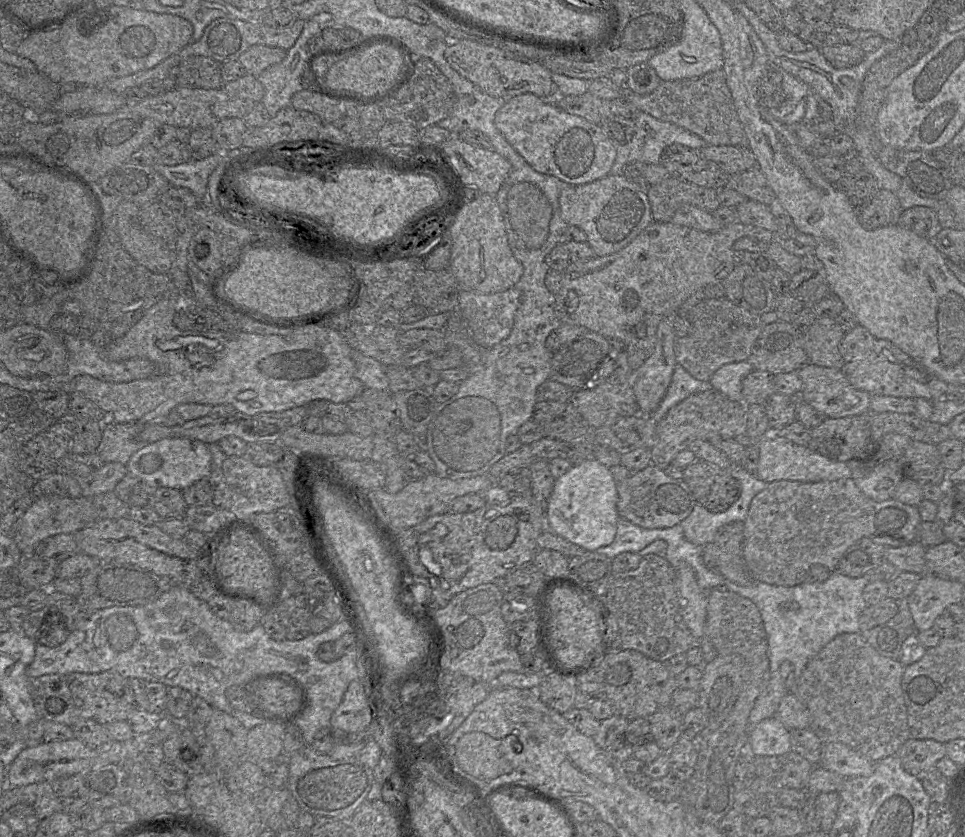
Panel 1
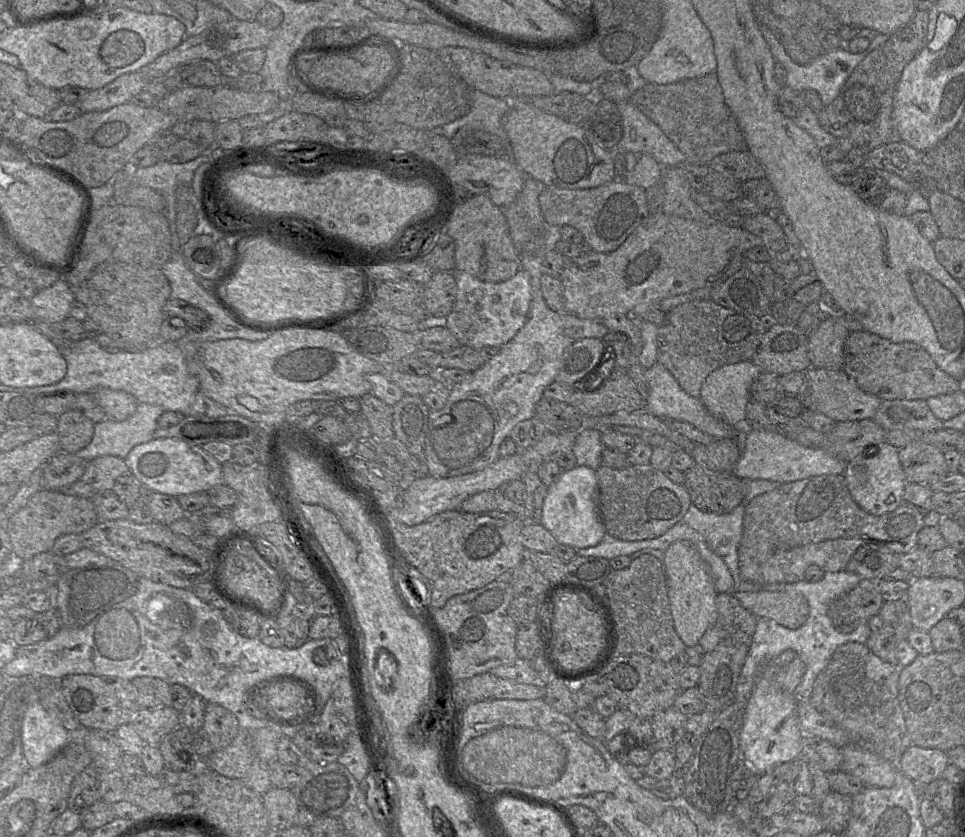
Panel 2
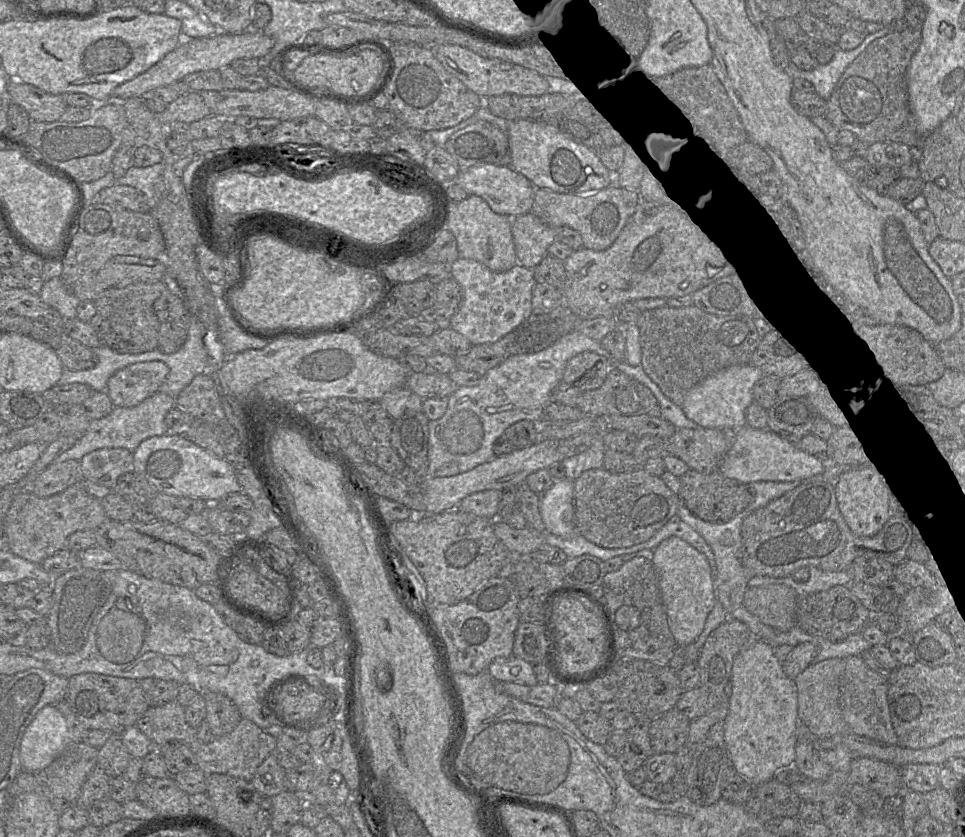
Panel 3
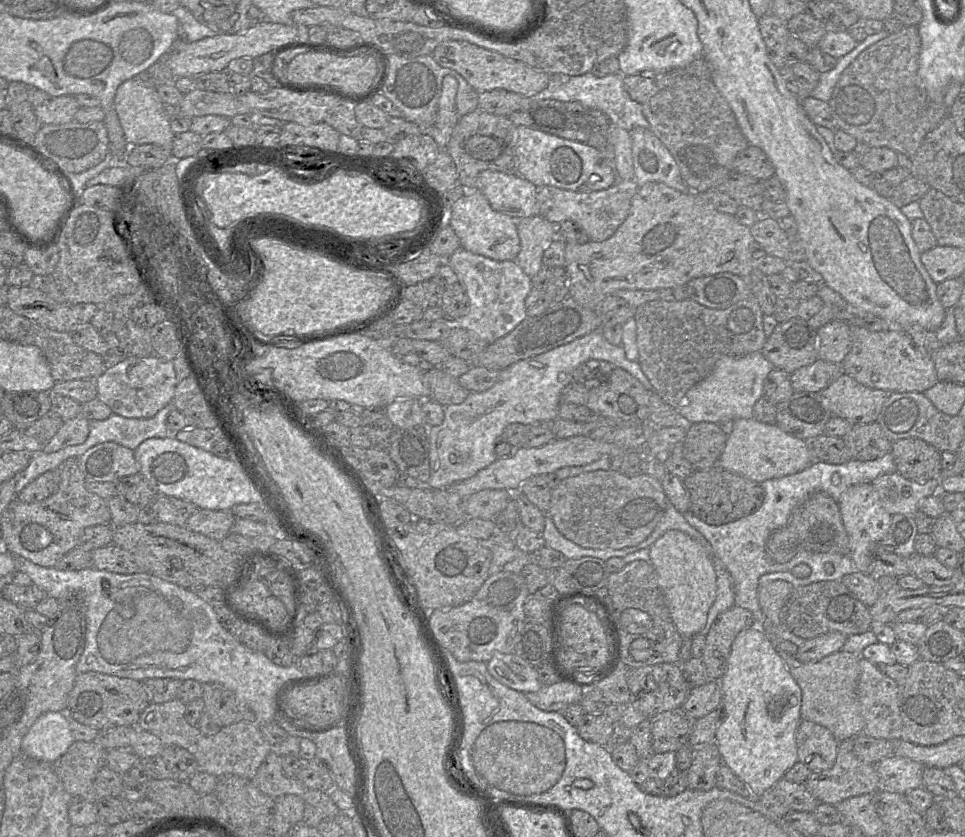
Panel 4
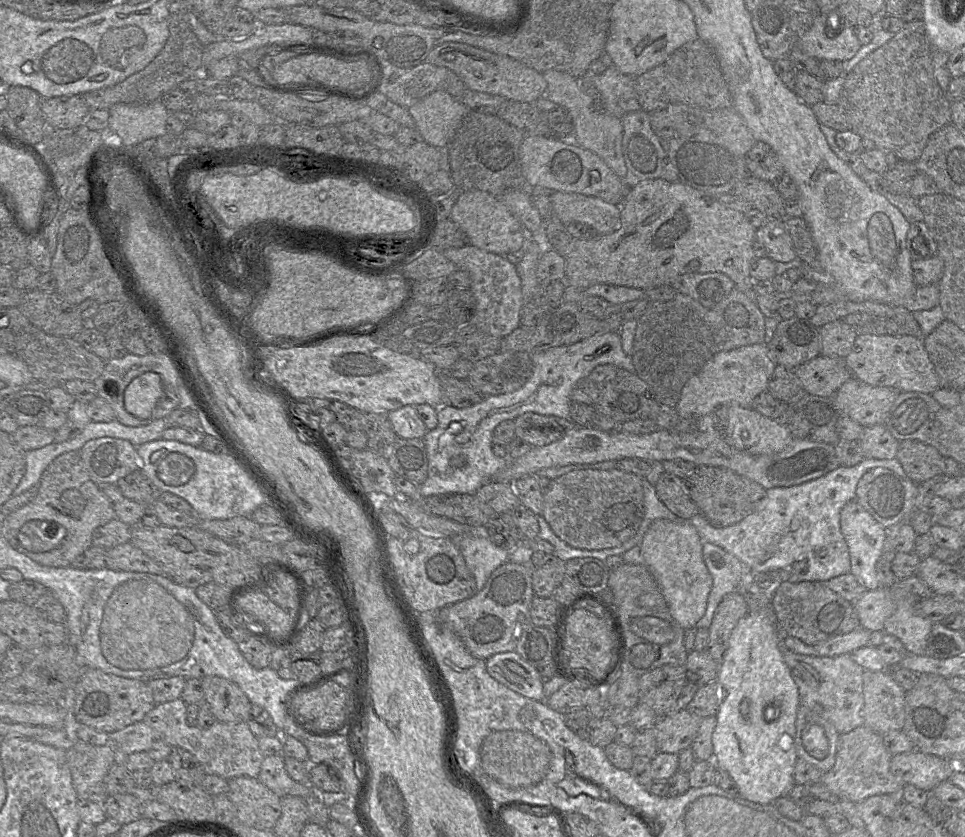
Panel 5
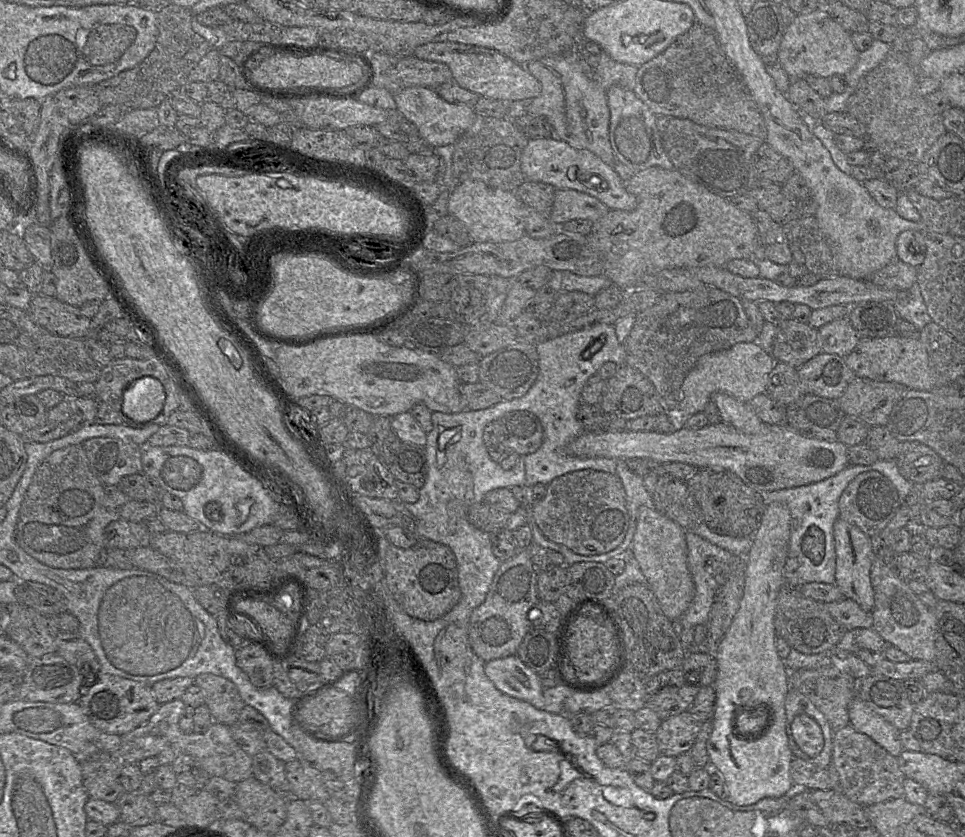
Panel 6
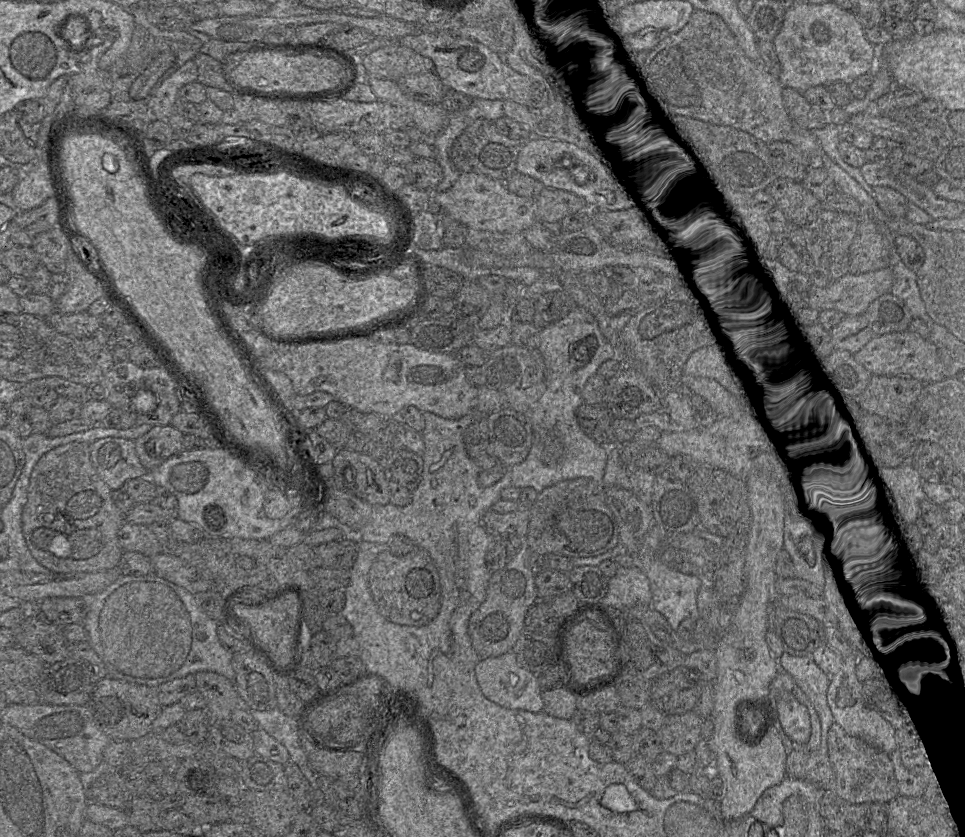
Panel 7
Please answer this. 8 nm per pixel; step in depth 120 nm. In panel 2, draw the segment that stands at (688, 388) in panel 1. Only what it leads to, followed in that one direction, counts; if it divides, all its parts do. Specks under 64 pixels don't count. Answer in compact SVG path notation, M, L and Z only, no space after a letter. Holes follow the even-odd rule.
M656 363L646 369L645 376L648 390L645 411L661 419L669 418L686 422L713 438L730 438L730 433L734 428L712 416L706 410L700 398L688 395L663 365Z

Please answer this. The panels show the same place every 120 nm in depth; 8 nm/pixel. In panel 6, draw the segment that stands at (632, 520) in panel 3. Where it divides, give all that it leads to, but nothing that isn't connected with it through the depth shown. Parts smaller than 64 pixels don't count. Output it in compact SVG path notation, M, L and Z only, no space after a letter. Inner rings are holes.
M585 469L564 474L548 484L545 497L532 505L529 523L535 524L547 539L566 546L574 553L599 555L610 552L623 542L630 525L623 484L615 473Z

